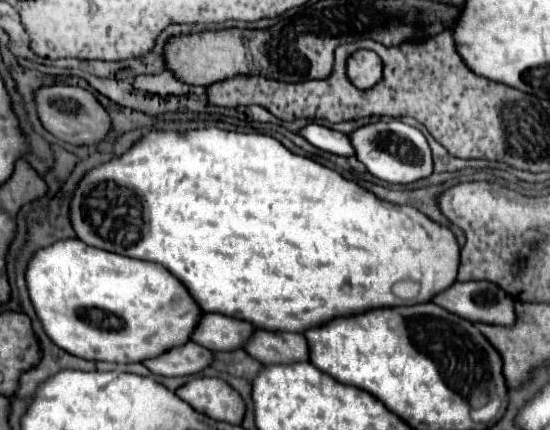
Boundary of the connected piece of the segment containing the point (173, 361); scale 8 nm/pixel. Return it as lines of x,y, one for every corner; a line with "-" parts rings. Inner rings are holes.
185,343
181,347
175,347
155,359
147,359
145,367
163,377
187,377
203,371
213,361
213,351
205,349
199,343

